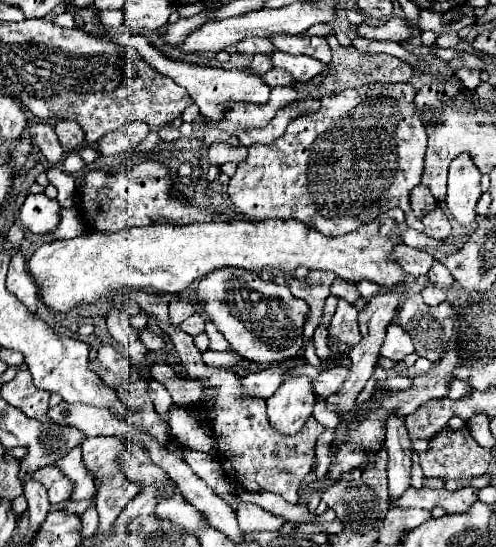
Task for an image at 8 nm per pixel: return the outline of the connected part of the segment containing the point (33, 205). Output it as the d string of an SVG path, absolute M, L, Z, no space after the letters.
M29 195L19 213L21 227L35 235L47 235L55 231L61 221L61 207L57 199L49 199L47 195Z

